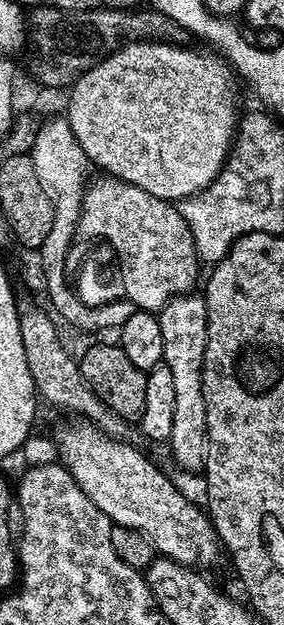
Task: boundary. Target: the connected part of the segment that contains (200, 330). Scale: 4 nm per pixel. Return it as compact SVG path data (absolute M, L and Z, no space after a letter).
M199 294L178 295L168 300L168 304L158 313L162 325L162 349L164 350L163 366L170 369L174 381L174 429L170 429L167 446L172 446L172 455L184 471L204 471L204 462L208 456L208 430L206 429L206 401L202 393L202 369L204 354L210 342L208 337L208 310L206 301Z

